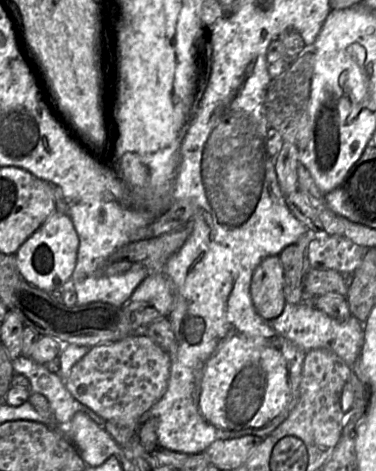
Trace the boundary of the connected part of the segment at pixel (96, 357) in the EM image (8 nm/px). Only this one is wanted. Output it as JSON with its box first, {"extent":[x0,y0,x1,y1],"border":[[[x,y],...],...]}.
{"extent":[65,334,170,424],"border":[[[145,334],[93,346],[72,368],[65,386],[73,397],[107,422],[135,424],[164,395],[170,356]]]}

